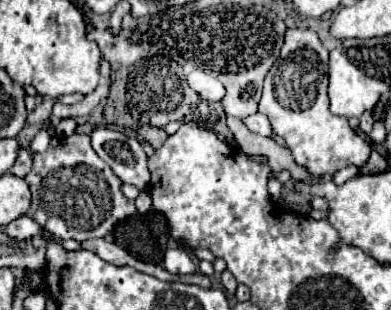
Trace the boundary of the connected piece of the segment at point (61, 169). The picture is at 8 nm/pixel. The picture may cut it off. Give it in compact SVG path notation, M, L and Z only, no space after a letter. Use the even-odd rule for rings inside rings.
M74 133L70 137L54 137L44 153L34 153L34 167L24 181L32 191L30 217L60 241L106 237L120 221L136 215L134 201L124 197L120 189L122 181L96 155L90 145L90 135Z

